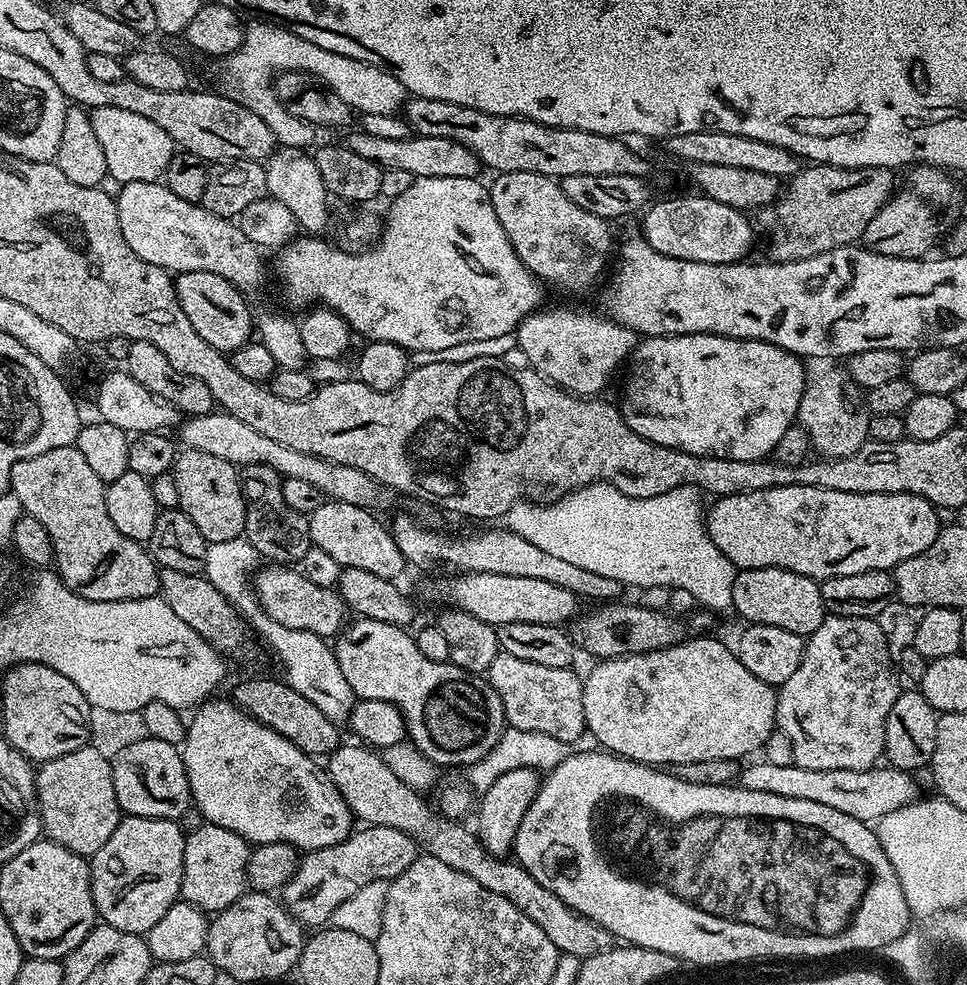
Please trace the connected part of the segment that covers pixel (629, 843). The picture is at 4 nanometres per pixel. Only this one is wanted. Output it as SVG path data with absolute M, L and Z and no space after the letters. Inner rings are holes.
M593 750L590 752L576 752L570 758L554 766L543 777L539 792L532 800L526 818L522 818L522 826L518 826L514 856L518 863L550 894L556 894L570 906L570 910L580 912L586 918L598 922L598 926L605 928L617 941L634 948L649 948L662 950L662 954L675 956L677 961L689 960L692 964L736 964L739 960L756 960L759 956L836 956L839 952L868 952L871 948L883 950L888 943L902 936L908 928L909 911L906 894L902 894L902 886L898 882L898 874L894 874L894 866L890 866L890 858L886 858L886 850L878 842L875 831L865 821L850 818L850 814L842 814L842 810L834 810L831 806L822 806L819 802L805 802L803 798L782 798L782 794L762 794L762 790L746 790L731 783L724 785L694 785L692 782L679 780L671 771L661 770L651 764L639 764L627 760L625 756L613 756L610 752Z

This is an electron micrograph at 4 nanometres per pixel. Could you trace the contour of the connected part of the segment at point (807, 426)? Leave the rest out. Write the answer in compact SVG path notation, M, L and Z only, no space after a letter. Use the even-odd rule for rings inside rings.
M843 367L828 368L804 385L802 402L798 402L796 420L806 430L813 453L829 460L837 460L846 454L854 454L869 437L870 413L859 384L855 384Z

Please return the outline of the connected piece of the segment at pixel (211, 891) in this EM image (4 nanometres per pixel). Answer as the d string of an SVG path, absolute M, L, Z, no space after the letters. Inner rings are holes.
M205 822L198 826L198 830L187 833L182 856L180 900L185 904L193 904L205 914L221 912L226 910L226 906L238 902L248 888L249 851L249 841L222 826Z

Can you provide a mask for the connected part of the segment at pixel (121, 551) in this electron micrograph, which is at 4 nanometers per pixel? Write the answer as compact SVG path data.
M69 446L58 450L46 450L46 454L34 454L34 458L26 458L22 462L18 462L18 466L14 466L12 471L12 487L10 491L18 496L23 511L27 515L38 518L38 521L46 526L46 531L50 534L50 541L53 543L55 571L59 573L62 582L71 592L94 602L122 602L123 600L137 600L138 598L155 596L160 590L160 568L156 561L153 560L151 551L141 541L134 538L126 538L126 534L122 534L122 530L118 530L118 526L114 526L114 521L110 519L110 514L106 510L105 487L104 480L98 478L98 474L94 474L94 469L86 463L86 458L80 451L75 446Z

